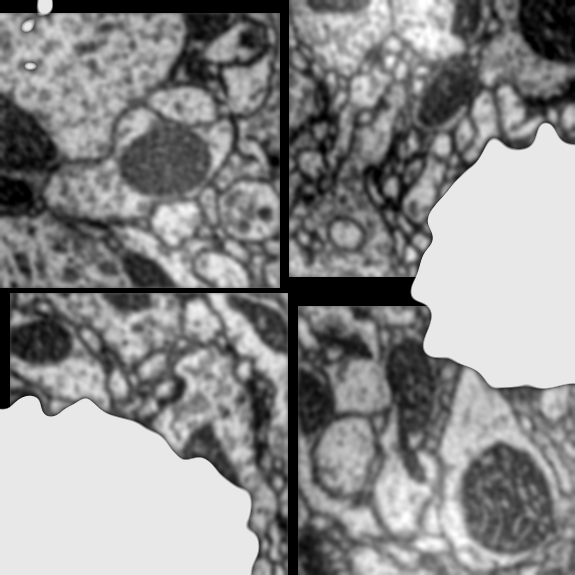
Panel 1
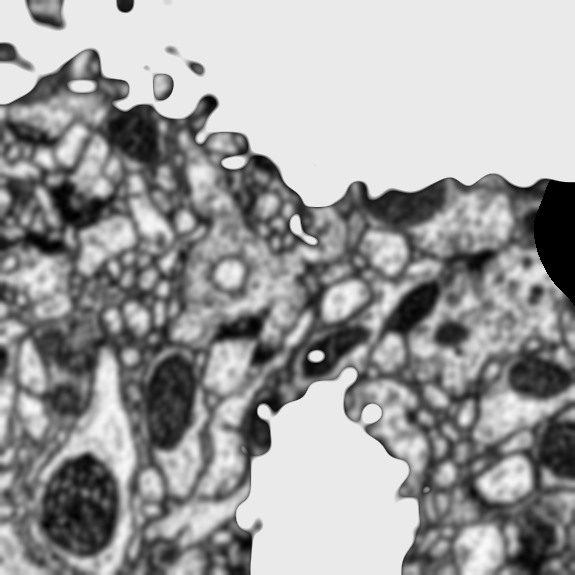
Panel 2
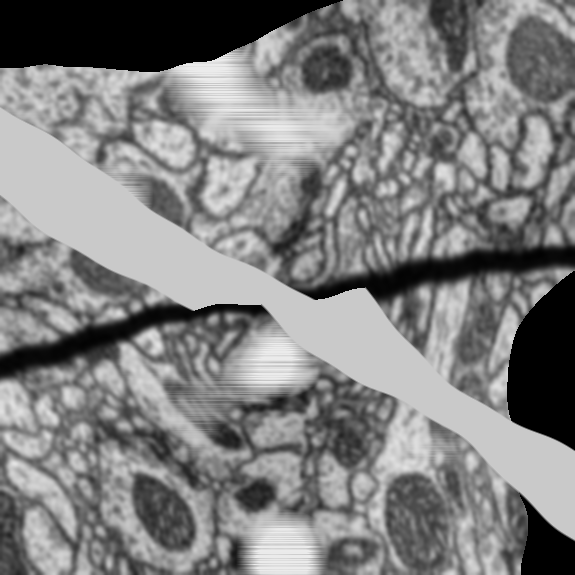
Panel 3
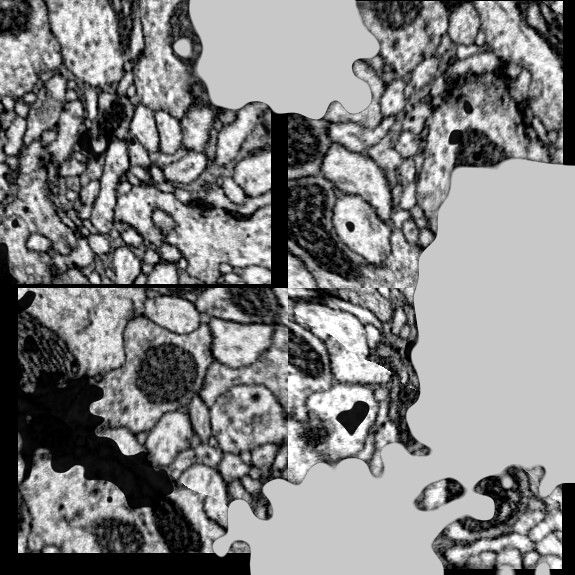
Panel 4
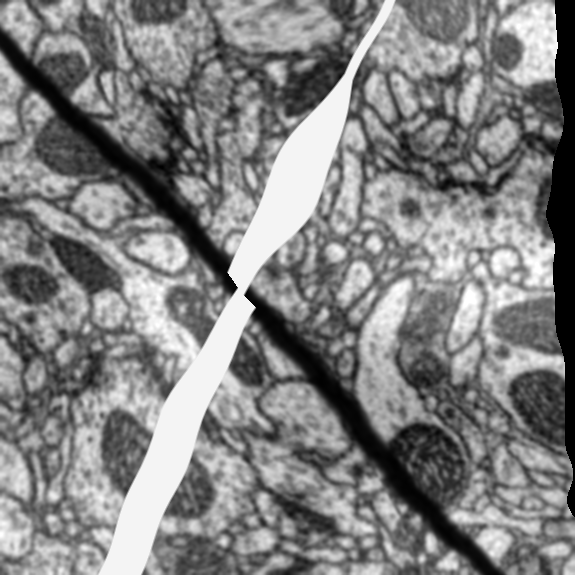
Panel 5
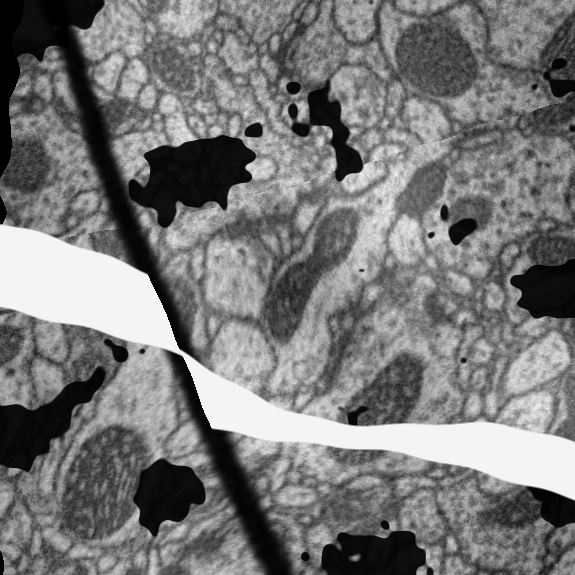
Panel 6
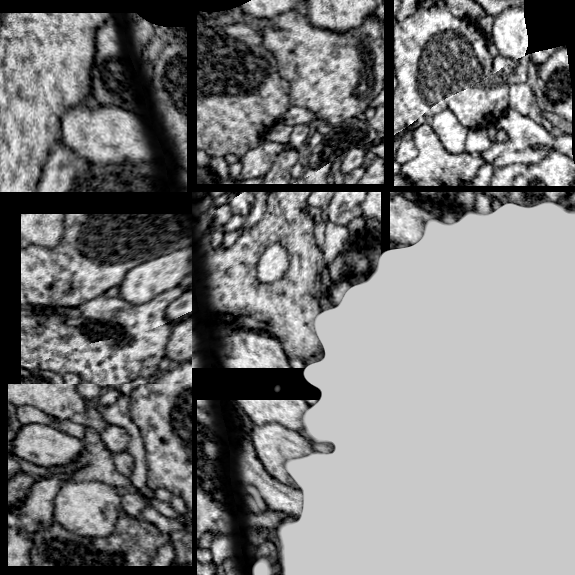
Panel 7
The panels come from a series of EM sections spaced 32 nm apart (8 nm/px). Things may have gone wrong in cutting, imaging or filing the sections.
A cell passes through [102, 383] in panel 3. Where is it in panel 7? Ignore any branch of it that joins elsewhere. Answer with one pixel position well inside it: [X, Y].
[187, 343]

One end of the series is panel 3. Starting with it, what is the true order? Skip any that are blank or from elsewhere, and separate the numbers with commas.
3, 4, 5, 6, 1, 2, 7

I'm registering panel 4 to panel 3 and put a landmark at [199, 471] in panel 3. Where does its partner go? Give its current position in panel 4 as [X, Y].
[534, 112]

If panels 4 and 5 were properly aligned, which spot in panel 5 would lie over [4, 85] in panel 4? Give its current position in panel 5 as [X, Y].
[163, 73]

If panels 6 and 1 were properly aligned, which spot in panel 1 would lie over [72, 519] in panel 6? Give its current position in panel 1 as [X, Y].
[544, 526]

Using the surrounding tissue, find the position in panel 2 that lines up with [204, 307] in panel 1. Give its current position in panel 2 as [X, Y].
[384, 342]

